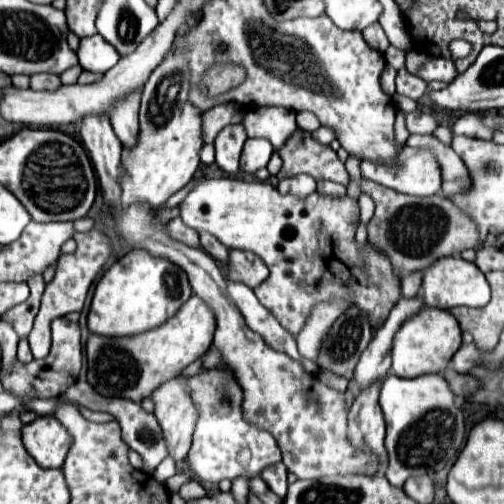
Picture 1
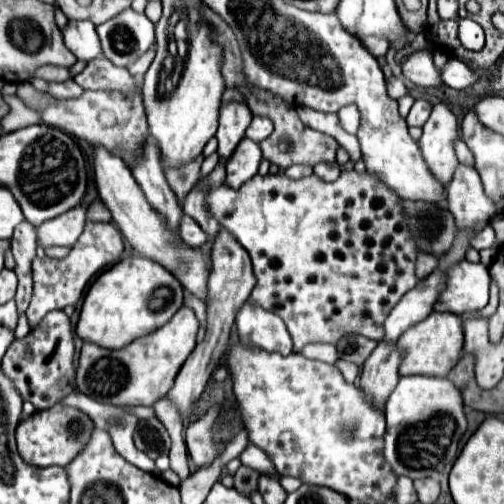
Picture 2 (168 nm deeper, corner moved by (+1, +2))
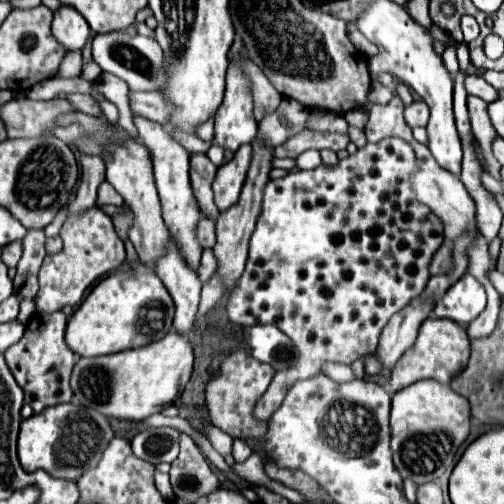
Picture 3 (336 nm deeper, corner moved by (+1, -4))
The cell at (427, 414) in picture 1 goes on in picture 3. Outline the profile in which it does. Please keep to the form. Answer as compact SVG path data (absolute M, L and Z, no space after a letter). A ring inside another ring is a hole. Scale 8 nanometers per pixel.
M421 380L399 390L393 394L391 406L391 450L395 468L403 478L413 480L415 484L425 484L441 478L443 472L455 464L455 454L469 436L469 426L469 402L453 392L449 384Z

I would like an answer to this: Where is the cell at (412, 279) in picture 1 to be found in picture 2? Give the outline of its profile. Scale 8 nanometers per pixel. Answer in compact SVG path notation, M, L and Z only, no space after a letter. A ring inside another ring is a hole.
M419 254L417 262L415 262L415 274L419 280L427 278L429 272L433 272L437 268L437 258L429 256L429 254Z

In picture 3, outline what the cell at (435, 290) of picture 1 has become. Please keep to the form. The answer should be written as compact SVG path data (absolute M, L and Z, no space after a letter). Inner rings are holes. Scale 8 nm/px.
M463 274L437 302L435 316L449 318L461 326L471 324L485 308L485 290L471 274Z

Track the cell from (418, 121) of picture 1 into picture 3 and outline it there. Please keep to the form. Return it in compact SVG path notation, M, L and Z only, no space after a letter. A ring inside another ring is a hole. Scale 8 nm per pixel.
M417 100L409 106L405 106L405 120L411 128L415 126L427 126L427 120L429 120L429 108L425 102Z

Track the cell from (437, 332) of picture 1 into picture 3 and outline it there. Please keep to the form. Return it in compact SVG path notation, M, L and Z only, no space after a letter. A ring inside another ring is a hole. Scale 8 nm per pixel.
M427 318L419 328L419 336L415 344L399 358L399 364L391 368L389 388L391 392L399 392L411 386L413 382L419 382L425 378L433 378L443 384L449 384L459 372L463 372L463 368L467 366L467 360L469 360L469 336L465 328L451 320Z

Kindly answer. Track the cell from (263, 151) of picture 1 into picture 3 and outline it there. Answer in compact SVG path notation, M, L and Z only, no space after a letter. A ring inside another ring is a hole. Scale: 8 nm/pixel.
M243 144L225 166L219 166L213 184L213 194L215 204L221 212L231 208L239 200L239 192L249 170L249 162L251 162L251 144Z

